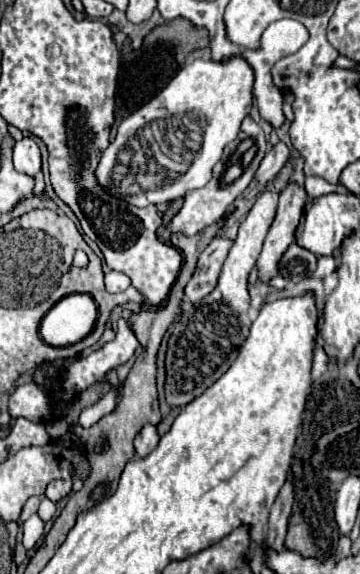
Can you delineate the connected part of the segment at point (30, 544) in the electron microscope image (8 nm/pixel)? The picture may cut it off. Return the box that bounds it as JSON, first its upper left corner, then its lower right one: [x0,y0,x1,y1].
[22,514,44,548]

